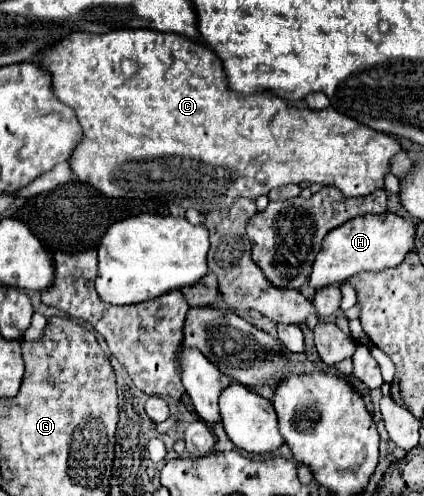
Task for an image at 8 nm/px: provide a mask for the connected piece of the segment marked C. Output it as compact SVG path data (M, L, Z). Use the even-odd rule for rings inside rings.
M127 28L127 30L109 32L109 34L73 32L71 36L63 38L55 46L47 48L43 52L39 64L53 74L55 96L75 110L79 124L83 126L83 132L85 132L85 142L81 142L79 148L75 148L73 156L71 156L71 170L75 172L75 176L81 182L89 182L91 186L95 186L101 194L105 194L109 198L143 198L143 200L147 200L147 198L161 196L161 200L165 200L167 204L173 202L177 206L183 206L185 210L195 208L203 214L209 214L215 208L229 208L237 198L257 200L259 196L269 194L273 188L279 188L285 184L301 184L301 182L335 186L343 192L343 196L367 196L367 194L383 188L385 176L391 172L391 158L401 150L401 144L397 142L397 138L387 136L385 132L375 132L375 130L359 124L357 120L351 120L351 118L343 116L341 112L335 112L333 108L325 108L325 110L295 108L295 106L289 106L285 100L279 100L279 96L275 96L273 92L257 92L255 96L233 94L227 88L221 62L211 52L211 48L207 48L203 42L195 42L187 36L173 34L173 32L157 32L157 30L145 30L145 28L143 30L141 28L139 30ZM125 58L139 64L137 74L131 78L123 76L123 72L121 72L121 60L125 60Z

